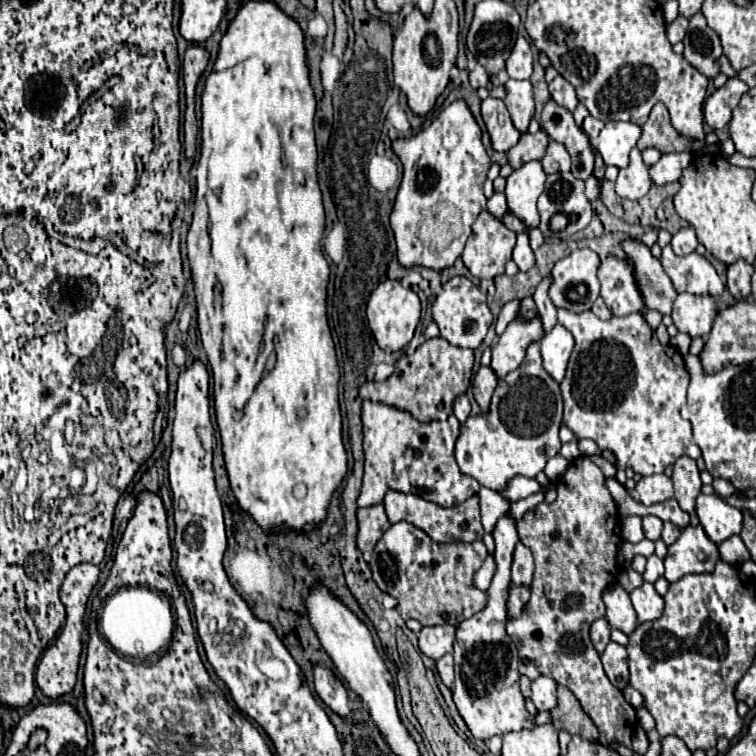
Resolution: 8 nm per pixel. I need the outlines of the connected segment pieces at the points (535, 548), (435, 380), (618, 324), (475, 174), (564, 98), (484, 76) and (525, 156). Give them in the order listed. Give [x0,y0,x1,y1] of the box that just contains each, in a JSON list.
[[506,457,636,747],[360,337,474,421],[558,309,700,476],[390,101,490,271],[548,75,578,111],[470,67,488,89],[506,131,548,169]]

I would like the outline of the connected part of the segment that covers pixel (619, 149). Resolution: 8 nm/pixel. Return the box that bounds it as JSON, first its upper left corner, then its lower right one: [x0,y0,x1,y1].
[594,121,642,167]

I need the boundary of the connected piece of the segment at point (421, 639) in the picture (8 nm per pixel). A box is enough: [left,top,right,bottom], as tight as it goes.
[418,625,454,661]

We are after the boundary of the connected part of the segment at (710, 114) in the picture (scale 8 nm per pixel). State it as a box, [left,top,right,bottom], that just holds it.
[704,77,748,131]

